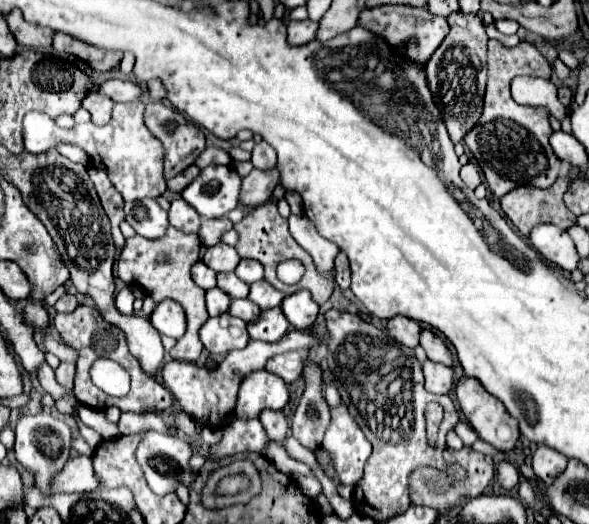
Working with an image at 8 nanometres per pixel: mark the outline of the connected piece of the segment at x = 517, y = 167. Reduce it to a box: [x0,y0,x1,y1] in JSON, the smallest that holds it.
[465,40,561,198]

